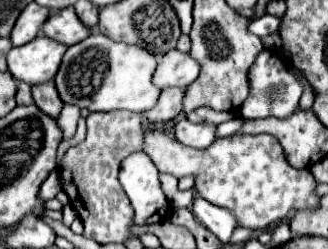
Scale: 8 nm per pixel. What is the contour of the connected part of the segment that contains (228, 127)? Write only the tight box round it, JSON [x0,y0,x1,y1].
[216,117,244,139]

